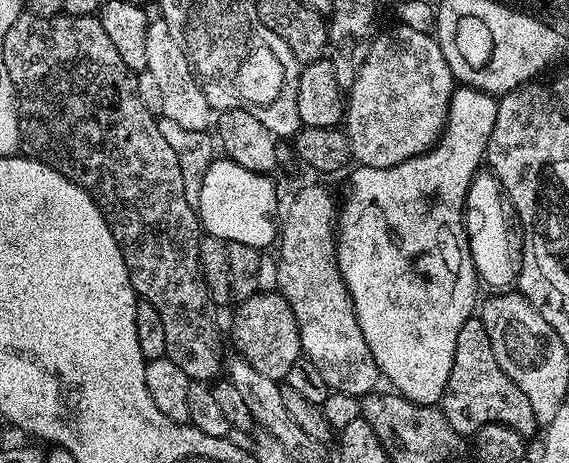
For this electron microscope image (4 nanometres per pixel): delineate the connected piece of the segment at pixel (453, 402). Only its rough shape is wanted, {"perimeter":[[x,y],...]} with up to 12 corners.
{"perimeter":[[479,316],[458,331],[442,408],[475,435],[537,432],[530,399],[494,359]]}

